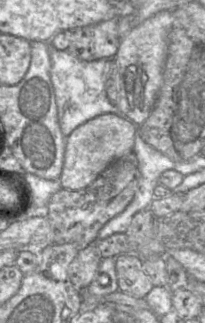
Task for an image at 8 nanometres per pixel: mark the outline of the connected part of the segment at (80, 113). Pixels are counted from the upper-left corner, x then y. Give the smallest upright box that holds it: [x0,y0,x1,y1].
[50,45,129,137]

